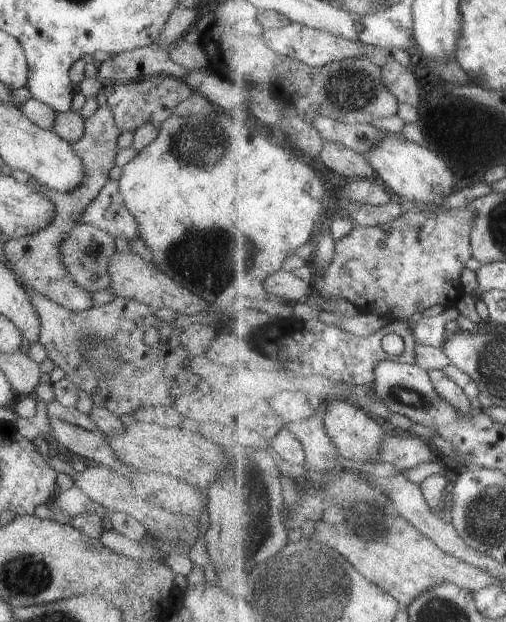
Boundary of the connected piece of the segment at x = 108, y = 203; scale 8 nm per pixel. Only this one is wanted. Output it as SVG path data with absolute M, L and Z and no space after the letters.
M107 181L92 199L92 203L88 203L86 211L78 217L78 224L80 223L92 225L114 239L138 239L138 225L122 203L118 181Z

